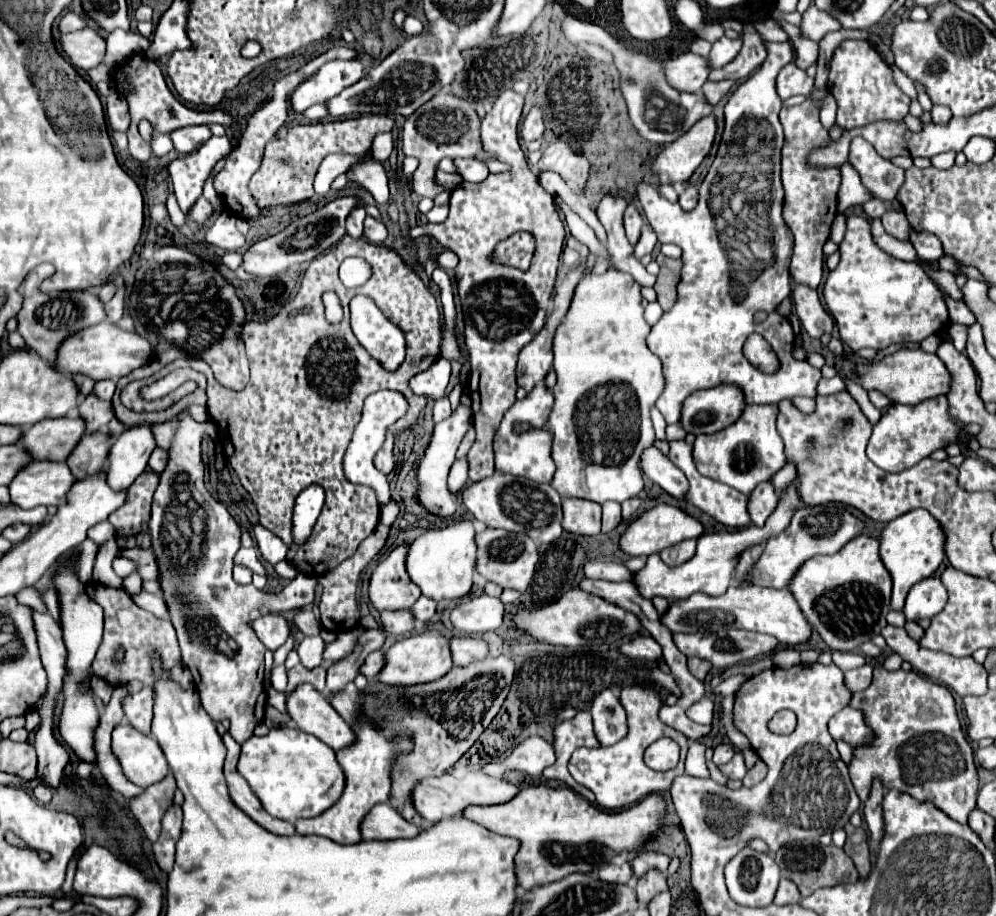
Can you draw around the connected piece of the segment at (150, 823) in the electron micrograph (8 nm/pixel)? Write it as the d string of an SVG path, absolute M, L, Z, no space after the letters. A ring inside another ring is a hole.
M169 772L163 780L147 786L141 794L133 796L131 800L131 812L149 842L155 842L159 838L161 814L165 814L167 806L171 806L173 792L175 792L175 778Z

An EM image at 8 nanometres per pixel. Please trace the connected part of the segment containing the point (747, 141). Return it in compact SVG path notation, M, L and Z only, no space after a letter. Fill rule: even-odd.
M787 40L787 42L765 42L765 48L767 48L767 58L761 64L761 68L749 80L739 85L725 105L723 140L709 168L709 174L699 186L699 204L695 206L695 210L683 212L681 206L676 206L676 203L663 198L659 190L653 188L653 184L645 184L645 182L637 184L637 198L641 202L643 214L651 224L651 228L657 232L659 242L661 244L673 242L683 248L683 256L681 256L683 268L677 286L677 302L669 312L661 316L661 320L651 328L651 334L647 338L649 350L657 354L663 364L665 388L657 398L655 406L663 412L668 425L669 422L679 421L681 404L693 390L713 388L719 386L721 382L737 384L745 394L747 404L779 404L781 400L791 400L795 396L817 398L817 384L821 380L821 370L813 368L807 362L799 362L791 356L795 334L791 324L787 326L787 318L777 312L781 300L787 298L791 292L789 258L793 250L793 236L789 236L791 232L787 230L787 224L783 222L781 216L783 186L779 176L781 174L779 158L783 146L783 128L777 118L781 110L781 98L777 96L775 90L775 78L779 70L793 60L793 46ZM759 310L767 312L767 320L755 324L753 314Z

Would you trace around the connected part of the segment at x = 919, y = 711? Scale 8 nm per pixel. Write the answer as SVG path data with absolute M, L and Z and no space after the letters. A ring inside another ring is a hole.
M877 666L869 688L855 692L849 706L863 712L865 724L873 730L871 742L853 748L849 762L851 782L861 802L869 798L873 780L879 780L885 790L895 788L919 802L931 802L949 818L967 824L975 808L979 780L973 750L961 732L951 692L913 670L889 672ZM923 706L927 706L927 710L923 710Z

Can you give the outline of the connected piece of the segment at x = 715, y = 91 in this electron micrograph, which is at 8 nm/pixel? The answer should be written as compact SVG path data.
M721 80L721 82L705 82L703 88L701 88L701 94L705 96L705 100L707 100L711 106L715 106L715 104L731 90L731 86L733 86L733 82L729 82L729 80Z

